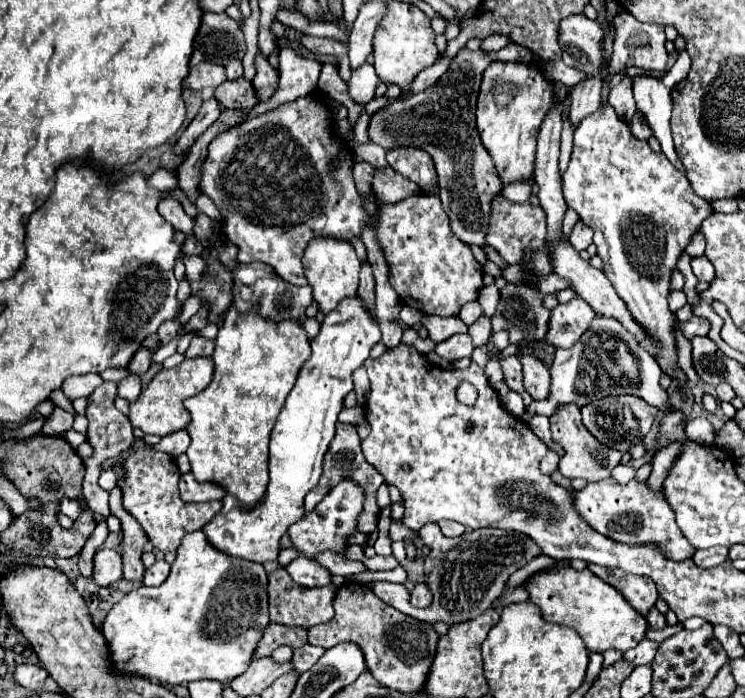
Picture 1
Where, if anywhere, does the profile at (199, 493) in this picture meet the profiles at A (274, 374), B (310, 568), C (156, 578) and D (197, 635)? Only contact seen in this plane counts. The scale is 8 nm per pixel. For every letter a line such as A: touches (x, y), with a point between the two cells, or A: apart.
A: touches (208, 481)
B: apart
C: apart
D: apart

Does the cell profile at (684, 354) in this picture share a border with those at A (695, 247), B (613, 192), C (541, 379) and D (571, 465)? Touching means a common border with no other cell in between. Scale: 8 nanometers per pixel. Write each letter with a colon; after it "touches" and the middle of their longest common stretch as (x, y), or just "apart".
A: apart
B: touches (677, 357)
C: apart
D: apart

